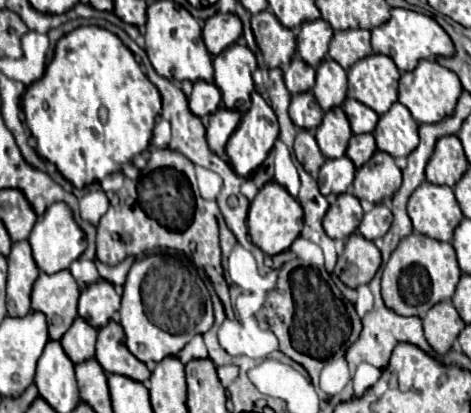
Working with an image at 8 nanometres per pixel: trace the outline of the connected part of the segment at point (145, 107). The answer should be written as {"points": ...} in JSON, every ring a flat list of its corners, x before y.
{"points":[[80,26,60,38,44,76,28,86,24,94,26,126,36,138,38,156,52,162,60,174,80,190,92,182,102,182,108,174,122,172,124,164,132,164,134,156,150,146,160,110,162,98,156,86,152,86,140,70,134,54,116,34,98,26]]}

